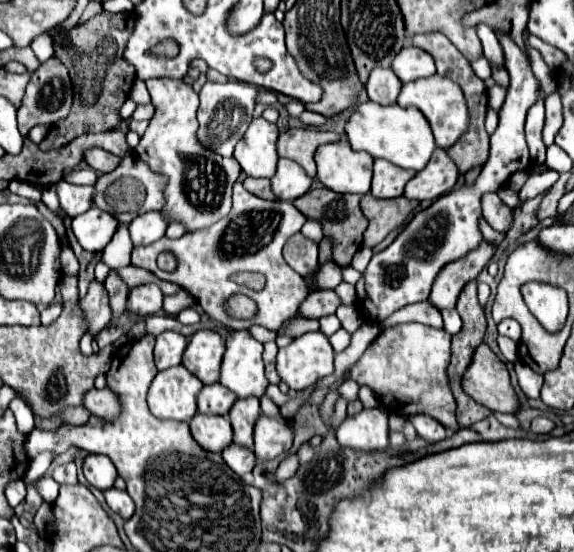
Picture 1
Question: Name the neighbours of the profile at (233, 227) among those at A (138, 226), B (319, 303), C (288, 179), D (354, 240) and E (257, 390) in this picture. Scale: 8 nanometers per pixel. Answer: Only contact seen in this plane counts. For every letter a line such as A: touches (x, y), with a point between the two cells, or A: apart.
A: touches (149, 244)
B: touches (302, 300)
C: touches (283, 200)
D: touches (299, 210)
E: touches (239, 329)

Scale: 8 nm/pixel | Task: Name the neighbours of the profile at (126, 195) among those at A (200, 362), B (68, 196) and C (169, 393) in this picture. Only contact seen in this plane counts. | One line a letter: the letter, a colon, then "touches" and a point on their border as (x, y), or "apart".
A: apart
B: touches (92, 194)
C: apart

